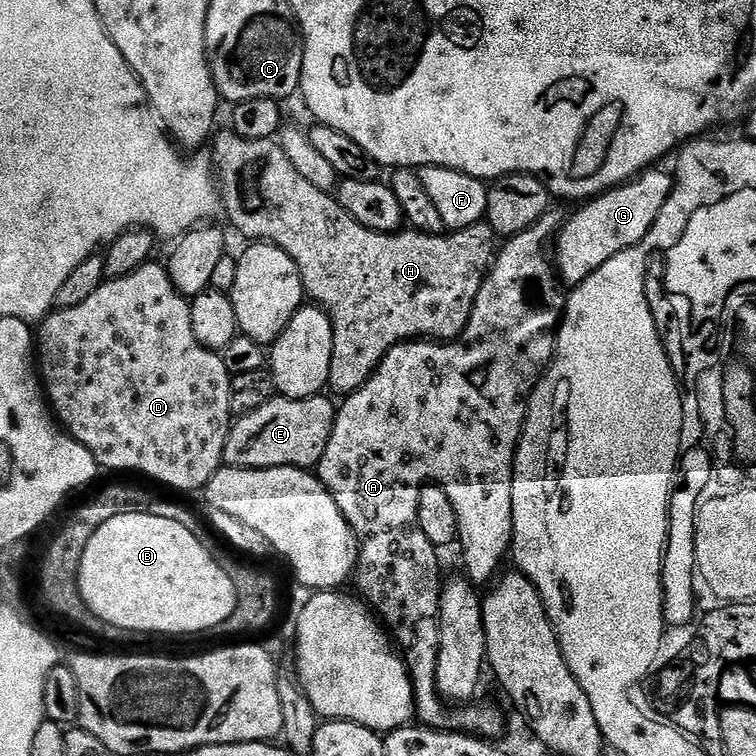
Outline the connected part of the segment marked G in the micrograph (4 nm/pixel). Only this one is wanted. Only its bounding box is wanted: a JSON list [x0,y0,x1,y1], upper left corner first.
[554,166,674,286]

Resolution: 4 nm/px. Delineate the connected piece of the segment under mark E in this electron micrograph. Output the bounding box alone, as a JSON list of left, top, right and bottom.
[224,394,338,469]

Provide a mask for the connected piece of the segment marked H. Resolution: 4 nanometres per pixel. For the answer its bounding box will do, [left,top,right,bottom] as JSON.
[210,130,498,394]

